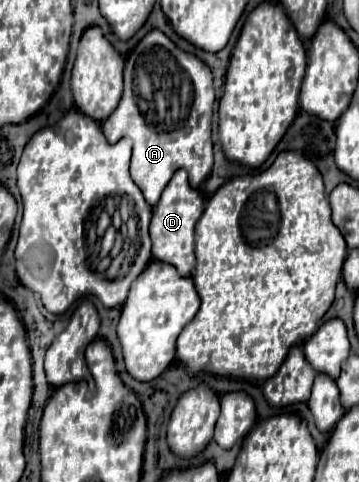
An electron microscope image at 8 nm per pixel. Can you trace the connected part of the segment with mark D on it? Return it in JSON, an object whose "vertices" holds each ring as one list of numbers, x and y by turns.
{"vertices":[[178,169,166,189,162,191,160,201,152,209,152,221,150,221,150,237,152,237,152,255,160,261,166,261,178,269,182,277,190,277,192,269,196,265,194,255,194,225,200,219,204,211,204,193,190,185,188,173,184,169]]}

